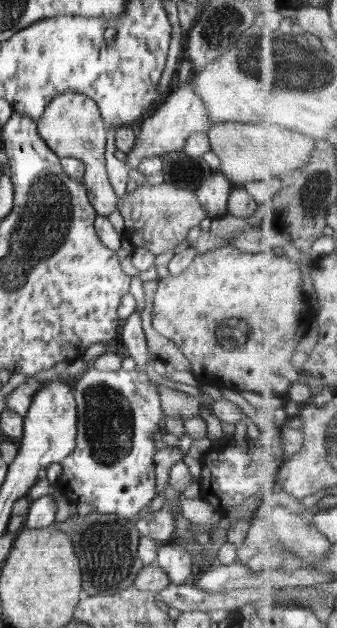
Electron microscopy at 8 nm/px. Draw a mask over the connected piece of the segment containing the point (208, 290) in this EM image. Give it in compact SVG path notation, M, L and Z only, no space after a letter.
M230 244L210 249L193 258L190 266L178 275L166 275L157 279L158 287L152 300L152 326L162 336L173 340L180 351L190 360L196 371L199 362L216 354L216 340L226 350L236 350L236 368L244 366L244 374L252 374L256 364L276 366L283 377L283 385L303 379L303 371L292 364L298 344L312 330L317 310L312 308L312 296L306 290L304 274L294 252L246 253Z

